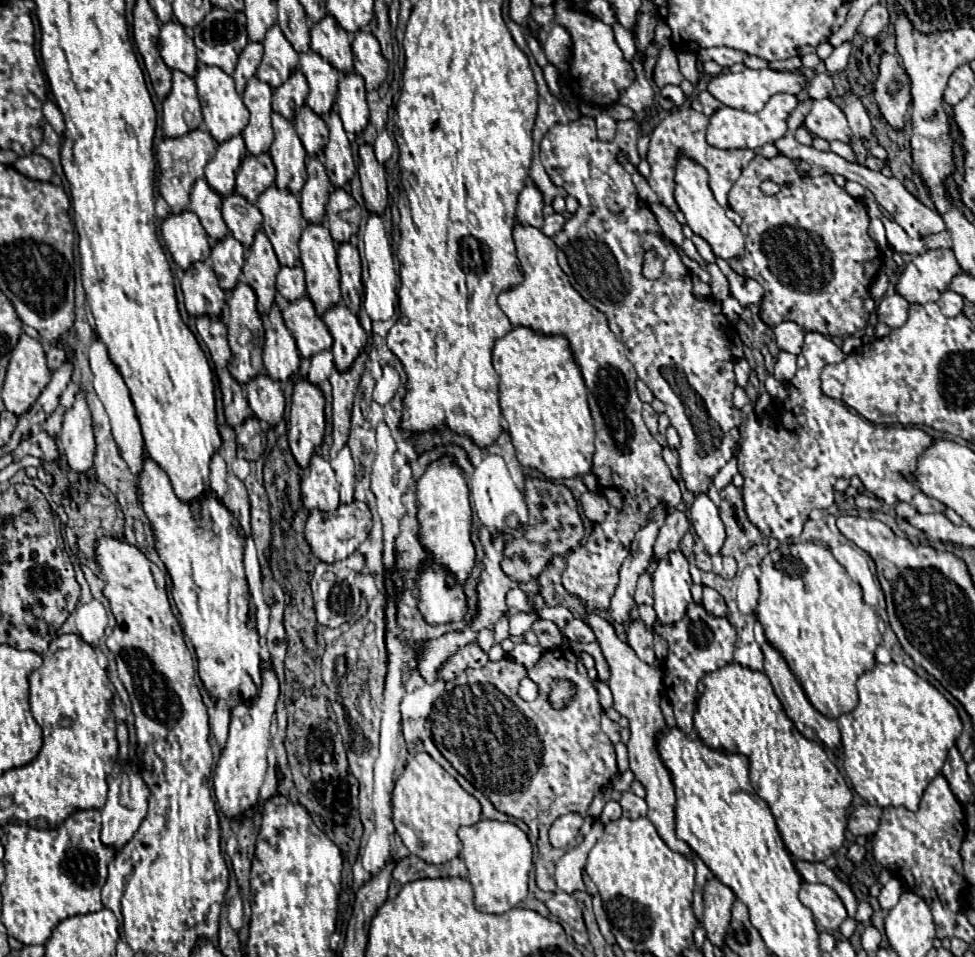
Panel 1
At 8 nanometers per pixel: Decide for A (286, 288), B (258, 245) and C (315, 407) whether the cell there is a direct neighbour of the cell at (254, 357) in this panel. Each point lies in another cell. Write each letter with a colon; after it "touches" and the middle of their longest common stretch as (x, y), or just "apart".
A: apart
B: touches (256, 297)
C: apart

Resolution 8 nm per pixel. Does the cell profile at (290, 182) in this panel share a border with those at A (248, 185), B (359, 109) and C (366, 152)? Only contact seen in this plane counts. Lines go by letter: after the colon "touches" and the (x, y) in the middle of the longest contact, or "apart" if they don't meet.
A: touches (274, 167)
B: apart
C: apart

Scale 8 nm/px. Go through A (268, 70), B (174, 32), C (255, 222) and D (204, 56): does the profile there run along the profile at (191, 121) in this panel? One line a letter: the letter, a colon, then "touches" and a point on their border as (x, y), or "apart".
A: apart
B: touches (183, 72)
C: apart
D: apart

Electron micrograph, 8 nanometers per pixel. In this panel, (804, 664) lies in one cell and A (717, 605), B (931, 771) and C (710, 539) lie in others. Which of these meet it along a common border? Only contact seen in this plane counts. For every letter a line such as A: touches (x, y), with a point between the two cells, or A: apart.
A: apart
B: touches (857, 692)
C: apart

